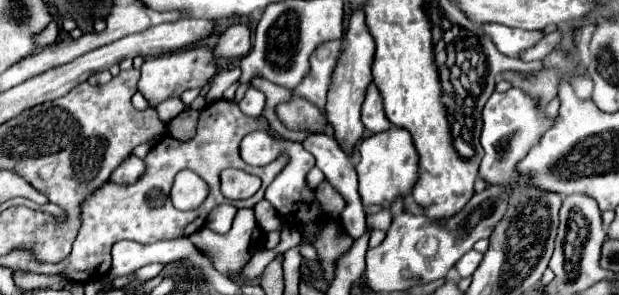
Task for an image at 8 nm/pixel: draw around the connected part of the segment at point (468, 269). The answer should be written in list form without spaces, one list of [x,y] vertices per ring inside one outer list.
[[[470,250],[468,254],[464,254],[464,256],[456,262],[454,268],[458,270],[458,274],[460,274],[462,278],[466,278],[466,276],[472,276],[472,274],[474,274],[476,266],[480,264],[480,260],[482,260],[482,254],[476,252],[476,250]]]

